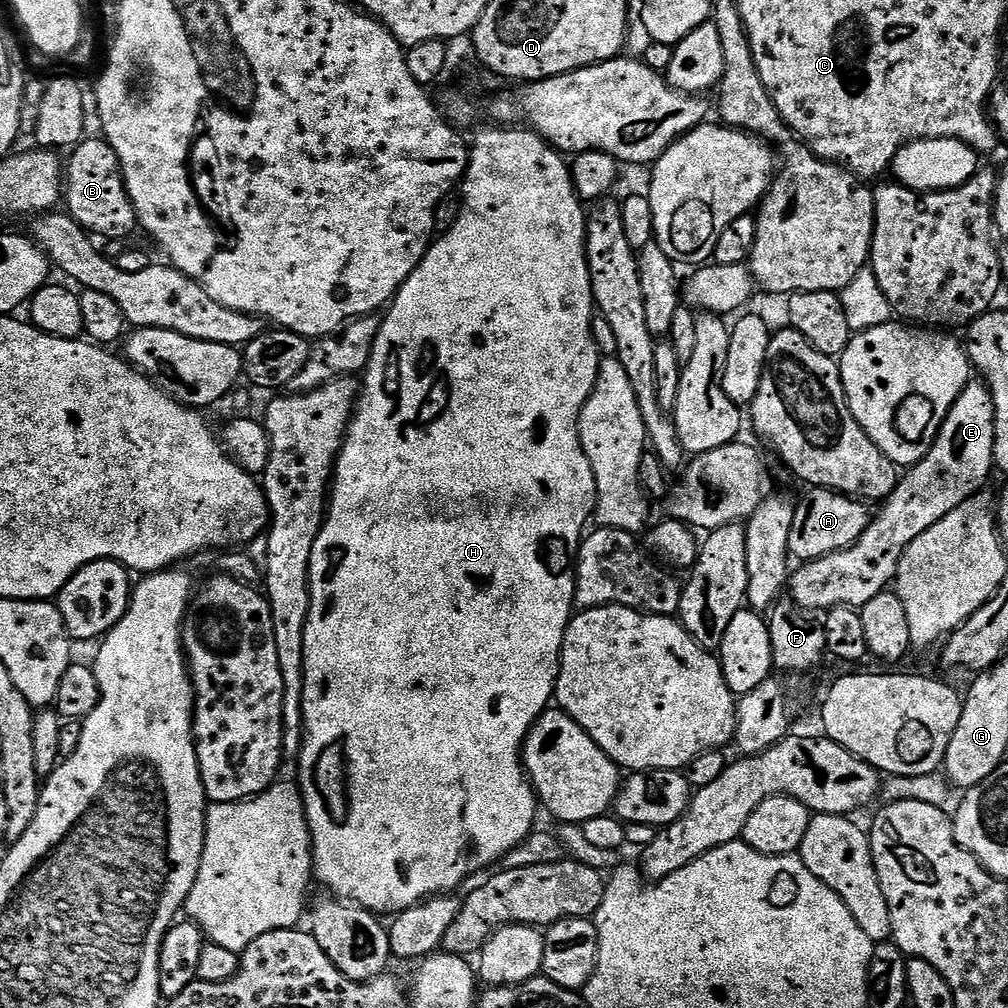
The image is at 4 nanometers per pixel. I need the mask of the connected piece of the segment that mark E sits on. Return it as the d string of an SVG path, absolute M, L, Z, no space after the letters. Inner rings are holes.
M969 382L950 414L946 414L926 458L911 465L905 471L908 473L897 479L896 489L879 505L880 512L878 508L868 529L848 548L801 563L800 569L791 573L791 599L809 610L841 606L859 610L870 598L885 591L895 581L899 559L910 542L983 489L980 487L994 472L995 437L996 415L990 390L983 382Z

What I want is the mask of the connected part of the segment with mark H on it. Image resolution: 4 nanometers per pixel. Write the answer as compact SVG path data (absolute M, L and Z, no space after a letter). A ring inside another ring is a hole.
M524 126L491 127L485 132L478 133L476 141L471 141L468 171L464 173L462 181L464 201L460 204L460 213L457 214L456 221L449 226L448 233L441 240L439 237L429 247L428 253L421 258L420 265L412 271L410 278L406 278L406 282L396 291L396 295L392 297L383 313L372 357L362 376L362 391L358 396L356 410L351 424L348 425L348 434L344 438L344 444L340 447L340 456L336 459L334 479L330 485L330 499L326 504L324 525L314 542L314 554L310 554L310 578L308 581L310 582L312 605L304 635L304 740L300 744L298 757L298 763L300 763L298 783L304 799L304 813L308 818L308 829L312 831L314 880L317 885L321 884L322 887L329 888L332 891L329 893L333 897L351 900L353 904L361 904L368 911L377 914L404 912L410 906L428 899L429 896L455 893L457 891L455 888L463 880L470 879L475 872L499 865L503 857L518 847L537 827L538 797L522 763L524 742L528 739L528 731L533 728L540 715L549 711L556 694L556 679L560 673L560 651L564 645L564 635L568 624L574 615L576 602L576 558L580 555L580 546L586 535L586 529L589 527L589 525L587 526L588 520L590 524L596 510L594 470L590 466L590 458L586 458L586 454L582 450L580 441L582 406L586 406L586 402L594 390L602 359L592 333L594 305L590 270L586 258L586 222L588 221L586 208L579 194L574 190L569 161L557 152L547 140Z

